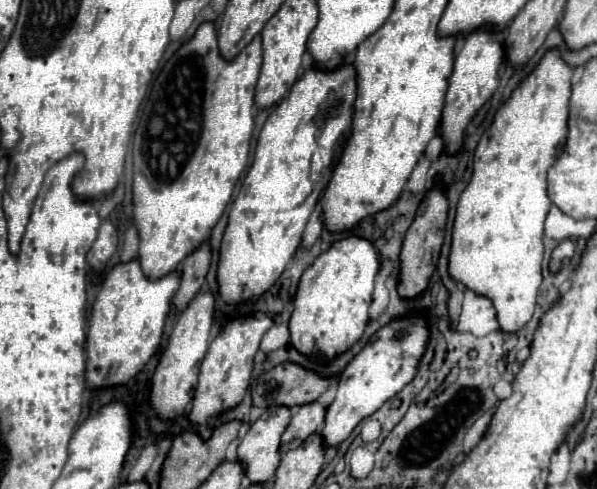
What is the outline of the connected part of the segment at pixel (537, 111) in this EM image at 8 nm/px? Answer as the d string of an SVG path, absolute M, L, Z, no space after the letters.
M547 51L537 69L513 91L509 101L497 111L491 127L483 133L475 157L473 175L461 193L453 223L453 241L449 255L451 279L463 283L475 295L491 299L503 333L517 333L533 317L535 299L543 281L543 221L551 209L547 197L547 169L555 163L567 137L567 115L573 69L563 63L557 51Z

